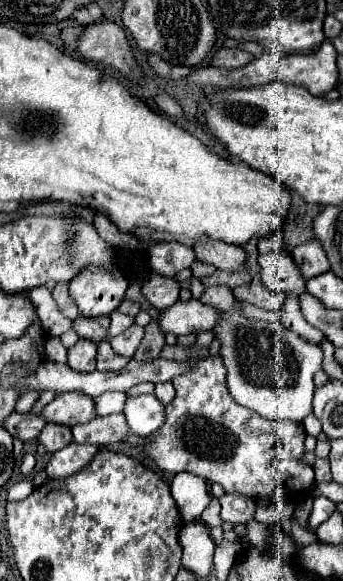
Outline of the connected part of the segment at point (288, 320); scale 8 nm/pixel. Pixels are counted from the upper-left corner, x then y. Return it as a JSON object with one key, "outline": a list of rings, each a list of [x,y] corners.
{"outline":[[[289,293],[289,295],[287,295],[285,315],[283,315],[281,319],[283,319],[283,325],[291,327],[291,331],[299,331],[305,339],[315,339],[315,343],[321,343],[323,333],[305,321],[305,317],[301,315],[299,297],[297,297],[295,293]]]}

